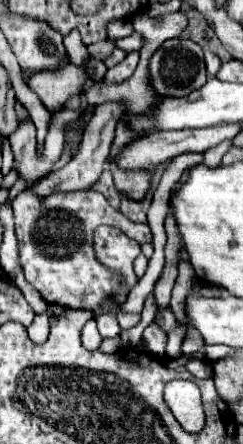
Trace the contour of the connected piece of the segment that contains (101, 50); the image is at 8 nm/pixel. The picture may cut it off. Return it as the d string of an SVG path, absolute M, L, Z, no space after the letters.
M109 39L104 41L99 41L87 47L91 57L98 58L102 61L104 61L107 57L111 55L114 48L115 48L115 43L109 41Z

